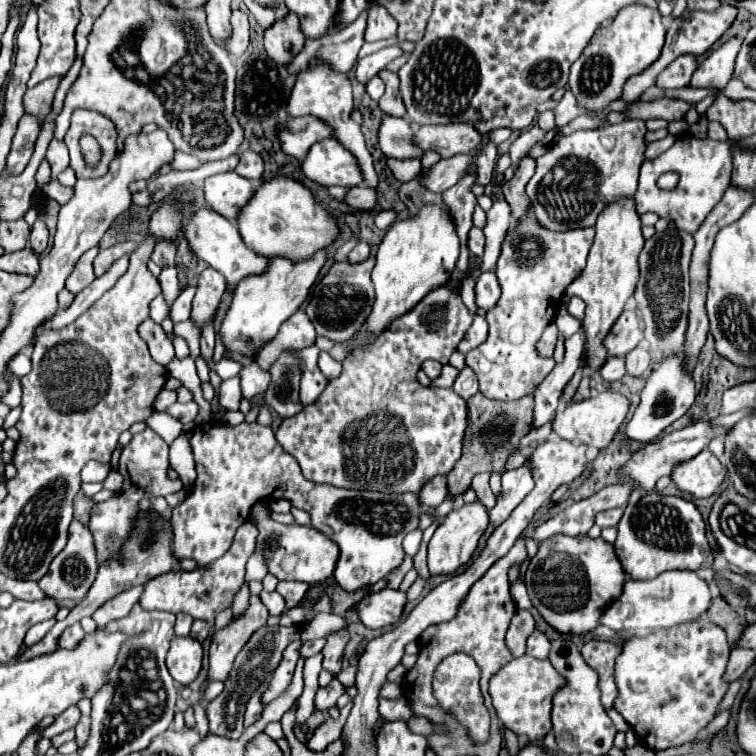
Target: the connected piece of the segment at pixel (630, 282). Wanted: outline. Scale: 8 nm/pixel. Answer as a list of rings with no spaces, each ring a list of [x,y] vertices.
[[[622,197],[622,201],[614,201],[614,205],[608,205],[600,213],[600,217],[596,221],[596,237],[594,237],[594,245],[588,255],[588,263],[586,263],[584,271],[572,281],[572,285],[567,287],[562,297],[564,303],[573,296],[584,299],[584,303],[586,303],[588,319],[584,317],[584,327],[586,327],[588,343],[586,343],[584,355],[588,361],[588,369],[592,373],[598,371],[606,359],[606,349],[602,345],[606,333],[610,331],[614,321],[620,317],[626,301],[630,299],[630,295],[636,289],[638,253],[642,251],[642,247],[644,247],[644,237],[640,231],[640,217],[636,213],[634,197]]]

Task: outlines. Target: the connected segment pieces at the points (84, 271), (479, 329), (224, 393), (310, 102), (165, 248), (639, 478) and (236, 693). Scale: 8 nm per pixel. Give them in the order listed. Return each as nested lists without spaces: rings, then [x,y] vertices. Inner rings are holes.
[[[98,245],[88,249],[74,265],[70,277],[66,279],[66,289],[70,289],[74,295],[80,293],[84,287],[88,287],[96,277],[94,277],[94,271],[92,271],[92,261],[94,257],[98,255]]]
[[[476,315],[476,317],[474,317],[472,327],[470,327],[470,329],[468,329],[468,333],[466,333],[466,337],[460,341],[458,351],[466,355],[468,351],[472,351],[472,349],[474,349],[474,347],[478,347],[480,343],[484,343],[484,341],[486,341],[486,335],[488,335],[488,323],[486,323],[486,319],[484,319],[484,317]]]
[[[232,377],[228,381],[222,381],[222,385],[220,385],[220,405],[228,411],[238,411],[240,399],[242,399],[240,378]]]
[[[310,61],[308,69],[298,73],[296,85],[294,85],[294,89],[290,93],[290,99],[288,99],[288,105],[286,105],[288,117],[314,115],[314,117],[326,121],[334,129],[334,137],[346,149],[350,149],[350,153],[356,155],[356,159],[360,163],[360,169],[364,173],[364,185],[376,187],[378,185],[378,175],[372,167],[372,155],[366,149],[360,125],[350,119],[352,109],[354,109],[354,105],[352,105],[352,87],[350,87],[348,75],[346,73],[334,73],[334,69],[326,69],[326,65],[322,65],[322,61]]]
[[[158,241],[152,251],[152,261],[160,267],[172,267],[176,257],[176,243],[174,241]]]
[[[698,421],[698,423],[694,423],[694,425],[688,425],[688,427],[680,429],[680,431],[672,431],[670,435],[664,435],[664,437],[660,437],[660,439],[648,443],[646,447],[638,449],[638,451],[630,457],[630,461],[626,461],[626,463],[620,467],[620,475],[632,479],[636,485],[640,485],[642,489],[648,489],[648,491],[650,491],[650,489],[654,489],[656,481],[658,481],[662,475],[670,475],[672,465],[696,457],[696,455],[708,445],[710,439],[714,439],[714,437],[718,437],[718,435],[726,435],[726,433],[728,433],[728,429],[714,429],[714,427],[710,427],[708,421]]]
[[[264,625],[262,629],[258,629],[250,641],[242,647],[242,651],[238,653],[238,657],[234,659],[234,669],[230,671],[228,681],[224,683],[224,691],[212,699],[206,705],[206,715],[210,721],[210,731],[216,735],[226,735],[226,737],[240,737],[244,727],[242,727],[242,715],[246,709],[248,699],[252,697],[252,693],[262,685],[262,681],[268,681],[270,675],[274,673],[274,669],[278,667],[284,649],[292,643],[300,639],[300,629],[298,627],[282,627],[282,625]]]

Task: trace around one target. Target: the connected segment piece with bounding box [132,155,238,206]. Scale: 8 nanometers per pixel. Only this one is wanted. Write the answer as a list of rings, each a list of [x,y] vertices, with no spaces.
[[[232,155],[228,159],[212,161],[212,163],[206,163],[206,165],[202,165],[202,167],[194,170],[178,171],[171,169],[150,180],[143,191],[133,193],[132,202],[137,206],[148,206],[152,203],[159,203],[170,195],[170,191],[173,191],[174,187],[178,187],[182,183],[202,187],[201,179],[204,181],[210,175],[234,171],[236,165],[238,165],[238,155]]]

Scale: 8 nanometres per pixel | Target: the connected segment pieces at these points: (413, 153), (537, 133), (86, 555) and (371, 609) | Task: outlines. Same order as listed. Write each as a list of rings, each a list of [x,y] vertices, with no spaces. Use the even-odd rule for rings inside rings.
[[[384,115],[380,129],[378,129],[378,147],[388,157],[398,159],[410,159],[410,157],[422,157],[422,151],[410,143],[412,129],[410,123],[402,117]]]
[[[537,124],[528,130],[522,131],[520,136],[513,142],[509,149],[511,166],[504,173],[505,181],[510,180],[514,176],[520,159],[524,157],[535,144],[541,141],[545,135],[546,132],[542,131]]]
[[[72,521],[68,545],[54,557],[48,573],[38,581],[38,585],[46,595],[54,599],[80,601],[92,587],[96,579],[96,571],[98,571],[98,559],[96,559],[96,549],[94,549],[94,537],[90,537],[90,529],[86,529],[86,525],[82,525],[80,521]]]
[[[386,587],[370,597],[364,597],[356,607],[360,621],[368,629],[386,629],[400,623],[406,607],[406,593]]]

